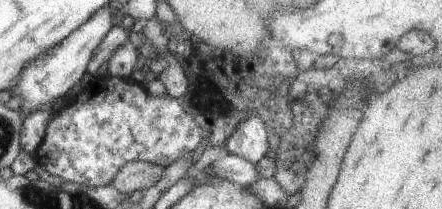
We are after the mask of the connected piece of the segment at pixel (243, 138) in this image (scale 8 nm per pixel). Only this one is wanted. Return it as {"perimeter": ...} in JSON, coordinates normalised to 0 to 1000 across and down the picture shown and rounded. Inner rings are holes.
{"perimeter":[[[568,550],[511,670],[511,727],[552,756],[579,789],[609,727],[606,622],[588,555]]]}

